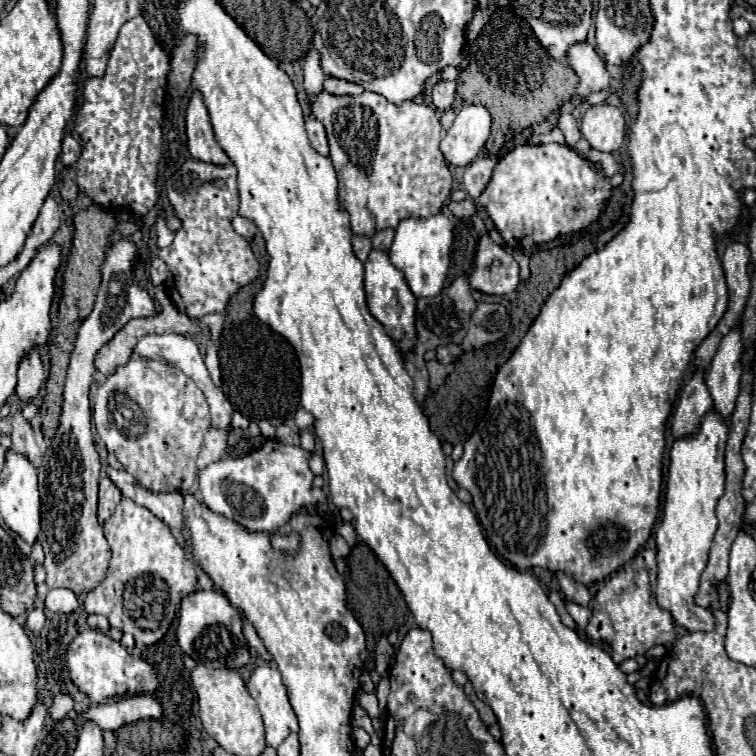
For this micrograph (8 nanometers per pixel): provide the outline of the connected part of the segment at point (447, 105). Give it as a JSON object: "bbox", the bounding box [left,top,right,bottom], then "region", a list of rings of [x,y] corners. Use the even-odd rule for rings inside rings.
{"bbox":[432,80,456,112],"region":[[[446,80],[438,82],[432,92],[432,102],[434,102],[436,110],[438,112],[450,110],[452,102],[454,102],[454,94],[456,94],[456,82],[446,82]]]}

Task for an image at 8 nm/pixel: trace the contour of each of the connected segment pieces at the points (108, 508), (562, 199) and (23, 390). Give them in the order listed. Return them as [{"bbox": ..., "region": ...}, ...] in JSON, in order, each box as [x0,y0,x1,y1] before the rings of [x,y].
[{"bbox":[98,474,120,522],"region":[[[102,474],[100,476],[100,494],[98,494],[98,520],[104,522],[112,516],[112,510],[120,502],[120,490]]]},{"bbox":[478,144,610,248],"region":[[[524,144],[508,152],[494,168],[490,184],[480,194],[478,202],[484,206],[488,216],[494,220],[500,236],[510,248],[532,248],[536,244],[544,244],[554,240],[560,234],[578,232],[580,228],[588,226],[592,220],[600,216],[604,202],[610,198],[610,184],[602,172],[592,166],[588,160],[580,158],[570,146],[560,144]]]},{"bbox":[16,350,44,402],"region":[[[32,350],[24,358],[24,362],[20,362],[20,366],[18,366],[18,386],[16,386],[18,398],[22,402],[30,402],[32,398],[36,398],[38,390],[42,386],[42,380],[44,380],[42,360],[40,360],[40,354],[36,350]]]}]

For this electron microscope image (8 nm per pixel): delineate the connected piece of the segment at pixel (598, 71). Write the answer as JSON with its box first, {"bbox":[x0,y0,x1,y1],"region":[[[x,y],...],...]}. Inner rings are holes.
{"bbox":[568,42,610,98],"region":[[[588,42],[572,46],[568,52],[568,60],[580,78],[580,82],[576,86],[576,96],[586,98],[592,92],[600,92],[600,90],[608,88],[610,74],[606,72],[604,62],[600,60],[596,50]]]}

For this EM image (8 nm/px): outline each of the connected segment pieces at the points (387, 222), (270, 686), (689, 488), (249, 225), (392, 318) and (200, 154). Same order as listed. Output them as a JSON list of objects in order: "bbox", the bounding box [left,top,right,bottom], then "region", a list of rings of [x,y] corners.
[{"bbox":[308,90,452,236],"region":[[[322,90],[320,94],[314,94],[308,104],[312,116],[326,128],[330,160],[340,180],[340,200],[350,214],[354,234],[372,236],[376,230],[396,228],[404,218],[428,218],[442,210],[444,202],[450,198],[452,172],[438,150],[444,130],[436,110],[412,100],[404,102],[404,106],[396,106],[376,92],[364,92],[360,96],[334,96]]]},{"bbox":[248,666,298,748],"region":[[[258,666],[248,680],[248,692],[256,700],[264,718],[268,746],[278,748],[288,734],[298,732],[296,714],[288,702],[286,686],[282,684],[282,676],[276,666]]]},{"bbox":[655,410,728,632],"region":[[[712,410],[702,418],[698,434],[676,440],[670,450],[666,502],[662,510],[662,522],[655,530],[656,602],[662,610],[672,614],[676,626],[688,632],[712,630],[712,612],[696,606],[696,590],[700,584],[700,574],[708,564],[708,550],[716,532],[716,502],[724,492],[726,438],[728,426]]]},{"bbox":[232,216,256,240],"region":[[[236,216],[236,218],[232,220],[232,226],[234,226],[234,230],[236,230],[240,236],[244,236],[246,240],[252,240],[252,236],[254,236],[254,232],[256,232],[256,224],[254,224],[252,220],[244,218],[244,216]]]},{"bbox":[364,250,416,350],"region":[[[372,250],[366,264],[364,274],[364,288],[366,288],[366,304],[372,316],[388,330],[390,338],[396,340],[400,350],[410,350],[416,338],[414,332],[414,310],[416,310],[416,298],[410,292],[404,274],[396,270],[384,250]]]},{"bbox":[186,90,228,164],"region":[[[194,90],[186,110],[186,136],[188,136],[188,150],[196,160],[212,162],[212,164],[228,164],[228,154],[220,148],[214,138],[210,116],[202,94]]]}]

